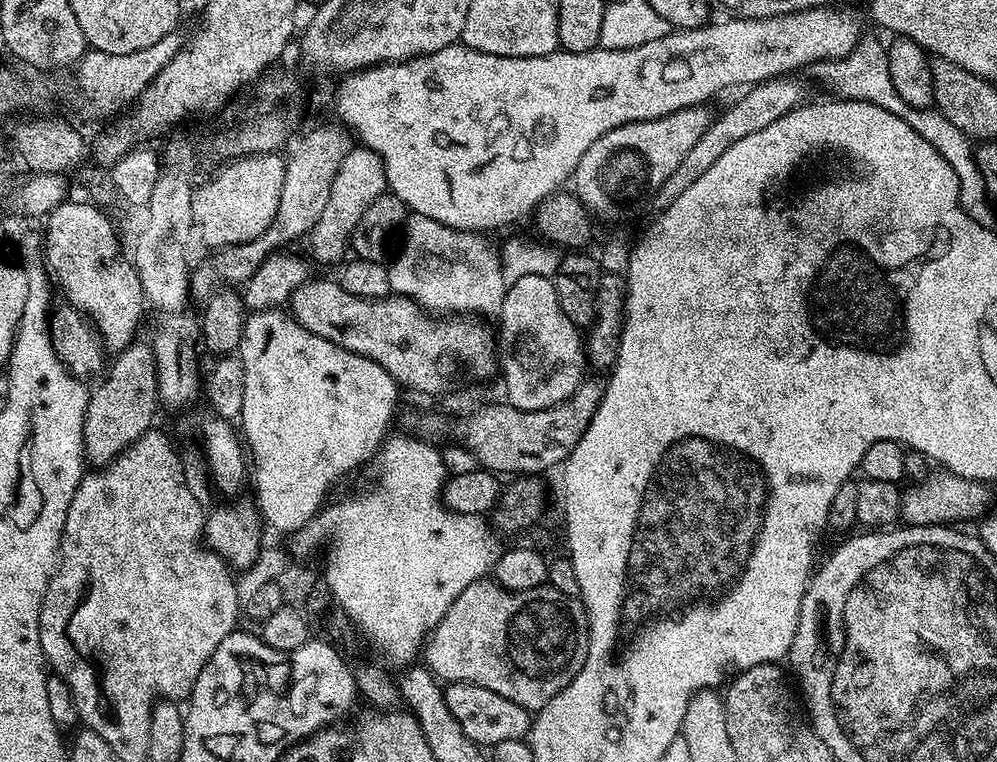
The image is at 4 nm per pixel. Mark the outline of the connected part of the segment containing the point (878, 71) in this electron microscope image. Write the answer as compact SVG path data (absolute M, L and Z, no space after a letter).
M861 38L854 46L854 50L850 50L850 54L837 60L822 60L818 64L813 64L810 72L813 72L832 91L829 93L835 94L837 97L858 102L870 102L874 106L882 106L882 110L890 110L890 114L902 118L902 122L906 122L914 131L922 134L922 138L926 138L926 142L930 142L930 146L936 147L940 144L938 151L942 154L942 158L946 158L946 162L950 163L956 160L956 165L952 169L960 168L957 174L968 172L968 168L964 168L964 164L960 164L960 160L964 160L964 156L968 156L974 150L973 141L965 132L958 130L958 126L954 126L954 122L950 122L940 111L932 108L915 109L913 106L908 106L895 93L890 78L888 49L884 44L880 45L876 40Z

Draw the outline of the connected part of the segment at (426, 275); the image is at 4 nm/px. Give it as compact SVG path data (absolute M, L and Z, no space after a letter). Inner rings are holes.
M412 212L402 225L404 241L400 244L400 253L388 264L390 286L393 293L412 300L429 314L475 314L480 318L499 317L508 284L503 281L500 252L488 245L488 236L479 232L464 232L460 228L451 228L434 222L422 214Z

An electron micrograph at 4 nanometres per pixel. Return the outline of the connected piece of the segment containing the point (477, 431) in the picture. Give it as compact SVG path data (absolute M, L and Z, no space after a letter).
M585 378L569 400L546 410L518 410L512 404L488 404L456 424L456 436L481 469L493 474L544 474L547 468L563 465L578 446L604 397L605 381Z

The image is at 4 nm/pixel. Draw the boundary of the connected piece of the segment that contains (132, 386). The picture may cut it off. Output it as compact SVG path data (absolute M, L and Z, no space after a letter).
M133 342L119 353L113 360L113 366L109 367L103 377L104 382L89 395L87 412L83 422L83 446L85 459L96 468L104 467L109 461L115 460L121 453L129 448L142 433L153 427L152 419L158 409L158 397L156 395L156 358L152 355L151 343Z

